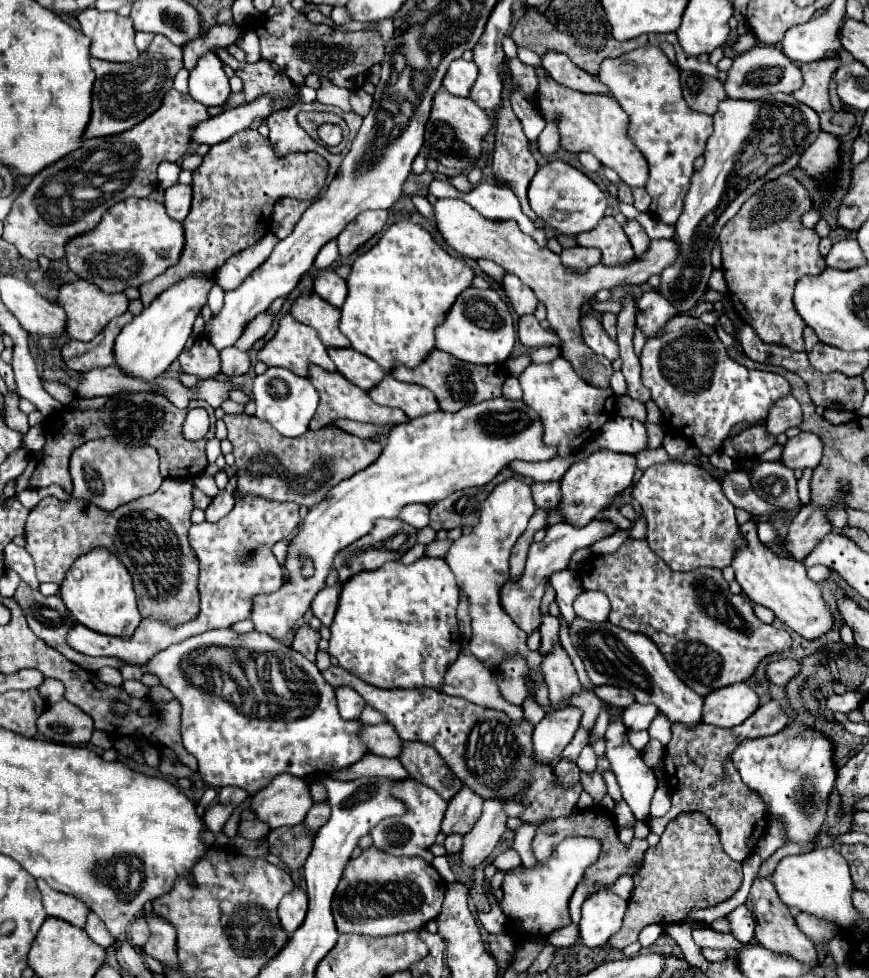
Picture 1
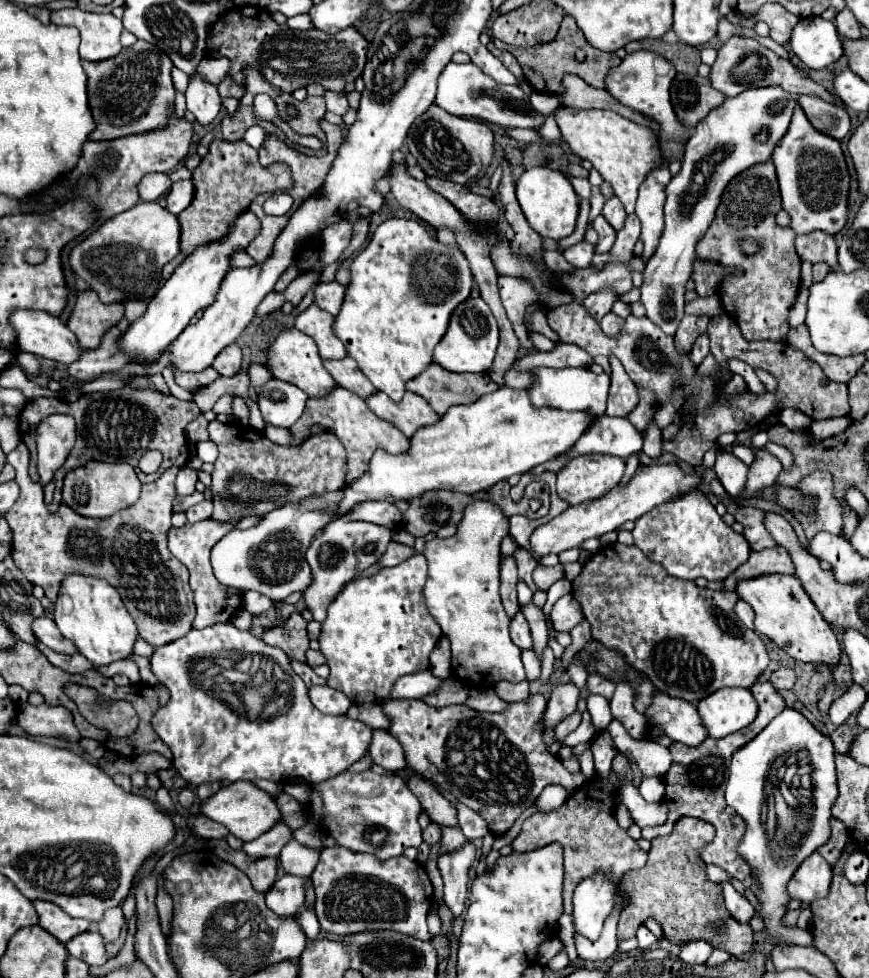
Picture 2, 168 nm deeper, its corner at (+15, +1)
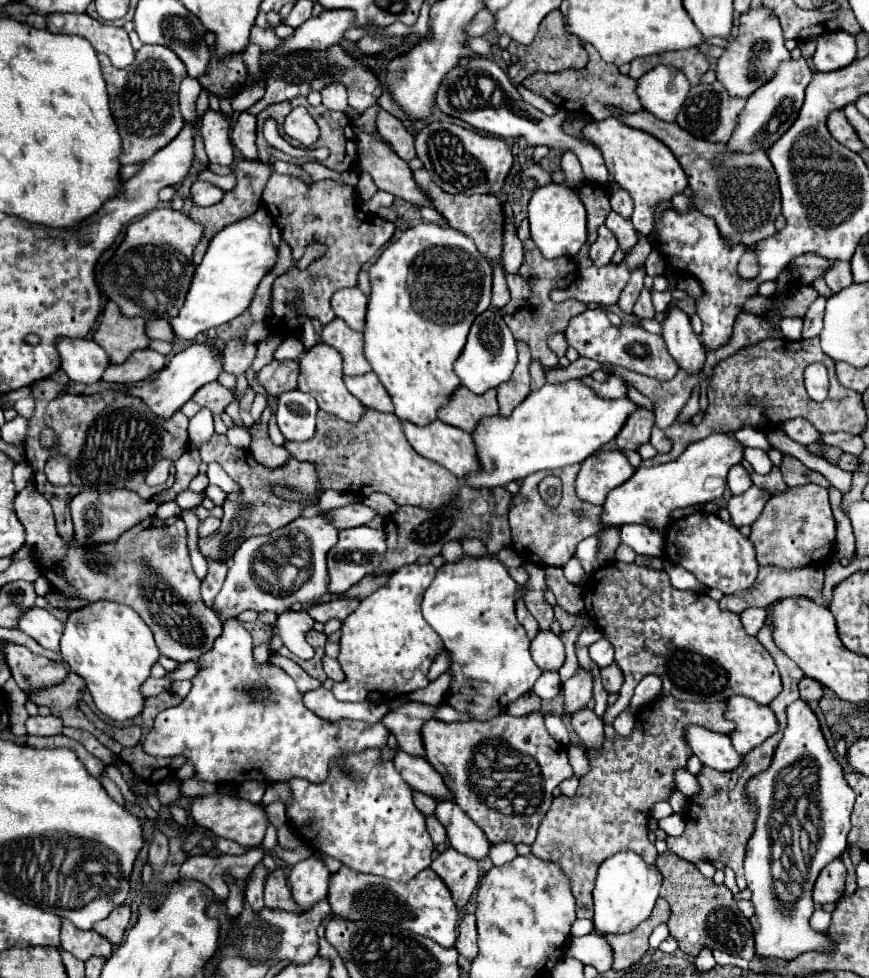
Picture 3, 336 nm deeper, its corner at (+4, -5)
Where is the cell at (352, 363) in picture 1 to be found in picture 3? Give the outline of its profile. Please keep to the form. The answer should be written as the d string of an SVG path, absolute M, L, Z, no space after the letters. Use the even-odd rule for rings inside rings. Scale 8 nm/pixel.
M368 373L368 375L360 375L360 377L344 377L344 383L348 387L348 391L360 399L360 403L368 409L376 409L382 413L394 413L394 405L392 399L388 395L388 391L384 389L384 385L380 383L380 379L376 377L376 373Z

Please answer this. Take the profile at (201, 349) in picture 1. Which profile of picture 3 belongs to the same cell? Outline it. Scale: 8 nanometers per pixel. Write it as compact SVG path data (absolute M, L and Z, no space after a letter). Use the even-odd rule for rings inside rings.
M212 381L204 387L200 387L200 391L196 391L192 401L196 401L200 407L210 409L212 415L222 415L226 411L226 407L234 401L234 395L230 389L222 387L218 381Z

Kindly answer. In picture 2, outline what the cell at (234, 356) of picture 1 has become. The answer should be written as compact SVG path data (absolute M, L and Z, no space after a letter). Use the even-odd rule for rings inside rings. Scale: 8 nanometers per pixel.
M237 343L233 345L227 345L213 361L211 365L219 375L225 375L225 377L233 377L241 371L241 349Z

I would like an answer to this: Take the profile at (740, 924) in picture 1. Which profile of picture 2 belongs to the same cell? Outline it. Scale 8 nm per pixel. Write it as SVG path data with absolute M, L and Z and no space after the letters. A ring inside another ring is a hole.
M721 883L721 885L723 885L723 897L725 897L727 911L733 915L737 923L749 923L749 919L755 915L753 905L741 893L737 893L731 883Z

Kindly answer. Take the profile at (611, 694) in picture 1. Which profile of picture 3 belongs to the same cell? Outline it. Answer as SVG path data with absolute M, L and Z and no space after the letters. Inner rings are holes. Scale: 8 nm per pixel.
M616 663L600 669L600 677L602 677L602 685L608 693L618 693L624 683L624 675L622 675L620 667L616 667Z

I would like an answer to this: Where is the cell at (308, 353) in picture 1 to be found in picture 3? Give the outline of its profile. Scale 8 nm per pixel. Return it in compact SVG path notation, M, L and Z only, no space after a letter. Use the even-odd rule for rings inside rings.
M316 345L314 349L306 351L304 357L300 359L300 383L298 383L298 389L304 391L304 393L310 393L316 401L318 401L318 407L322 411L328 411L340 419L344 419L346 423L352 423L356 425L360 421L360 415L364 415L366 407L362 407L362 403L346 389L344 381L342 381L344 373L342 373L342 357L338 355L338 351L330 345Z

